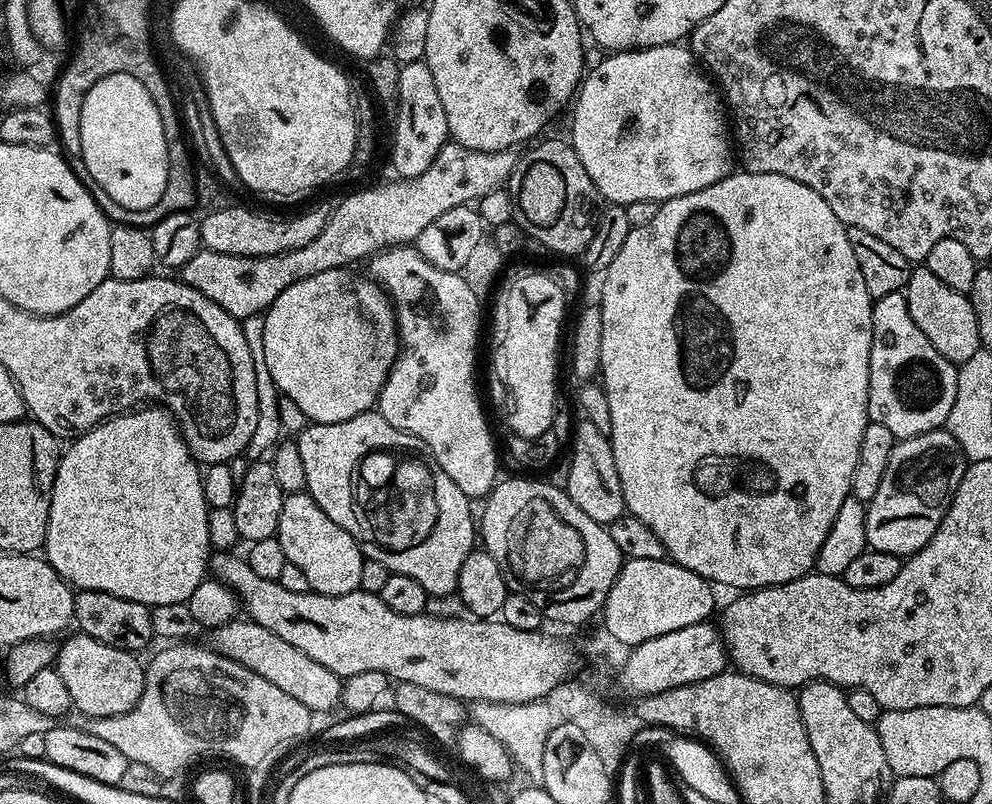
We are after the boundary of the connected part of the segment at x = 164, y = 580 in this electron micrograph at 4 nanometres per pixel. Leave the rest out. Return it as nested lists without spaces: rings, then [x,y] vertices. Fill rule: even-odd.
[[[137,406],[127,412],[108,417],[101,424],[93,426],[88,432],[81,432],[69,444],[72,445],[63,449],[52,487],[50,518],[46,526],[46,538],[42,549],[48,565],[63,580],[67,580],[69,585],[80,590],[104,591],[106,594],[130,599],[147,606],[166,602],[186,602],[190,598],[190,594],[194,594],[195,588],[206,579],[206,573],[210,568],[210,549],[212,548],[208,529],[210,509],[202,492],[204,478],[201,465],[190,454],[175,416],[163,406]]]

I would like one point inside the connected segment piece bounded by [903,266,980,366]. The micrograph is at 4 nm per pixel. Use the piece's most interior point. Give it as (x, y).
(945, 316)

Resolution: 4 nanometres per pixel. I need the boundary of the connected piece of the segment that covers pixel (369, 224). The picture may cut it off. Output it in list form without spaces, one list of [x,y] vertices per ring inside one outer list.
[[[455,142],[446,143],[422,174],[392,178],[389,184],[376,184],[350,193],[337,208],[329,211],[322,234],[307,246],[273,256],[235,256],[204,248],[179,269],[179,279],[206,294],[210,302],[222,306],[226,314],[241,322],[247,321],[247,316],[259,317],[286,286],[294,286],[302,278],[314,278],[322,270],[348,268],[355,260],[367,261],[385,248],[411,245],[438,214],[446,214],[454,206],[479,202],[490,190],[507,185],[517,159],[517,153],[512,150],[483,152]]]

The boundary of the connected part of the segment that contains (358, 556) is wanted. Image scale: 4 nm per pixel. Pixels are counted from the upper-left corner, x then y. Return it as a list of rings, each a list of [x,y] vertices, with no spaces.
[[[307,491],[285,495],[275,537],[282,542],[282,554],[286,554],[288,562],[302,570],[311,591],[323,596],[341,596],[359,589],[364,553],[353,536],[326,515]]]

